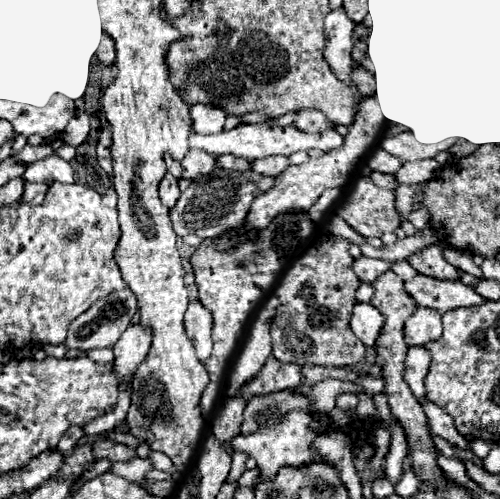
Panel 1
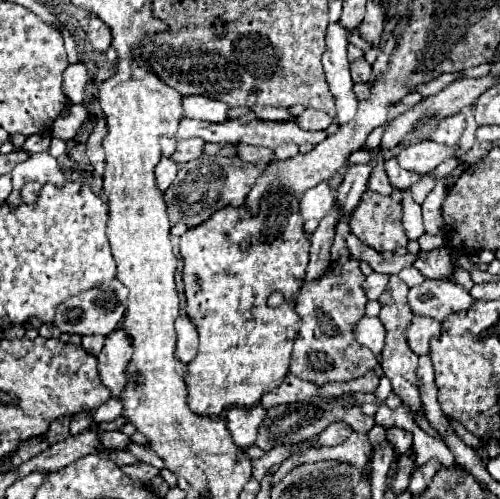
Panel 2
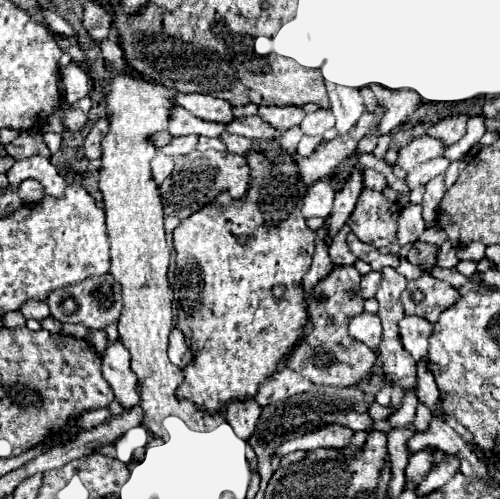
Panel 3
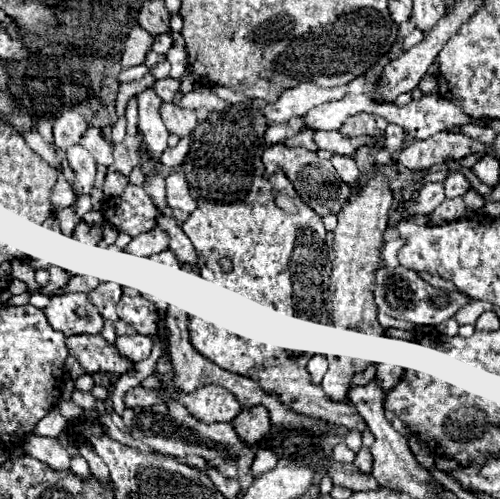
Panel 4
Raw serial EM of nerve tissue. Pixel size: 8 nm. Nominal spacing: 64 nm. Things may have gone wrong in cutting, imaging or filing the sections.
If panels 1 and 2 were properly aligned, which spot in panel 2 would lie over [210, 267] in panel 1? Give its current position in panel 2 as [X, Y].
[202, 262]

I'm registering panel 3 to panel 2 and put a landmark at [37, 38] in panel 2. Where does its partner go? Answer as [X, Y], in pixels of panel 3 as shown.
[30, 31]

